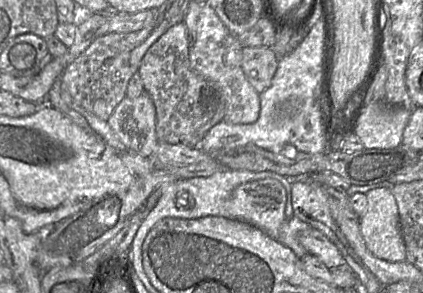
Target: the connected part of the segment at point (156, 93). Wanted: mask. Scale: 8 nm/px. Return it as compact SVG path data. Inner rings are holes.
M184 21L171 27L148 49L138 73L155 106L158 142L194 148L208 130L224 121L225 101L217 89L192 69L189 52L190 39Z

